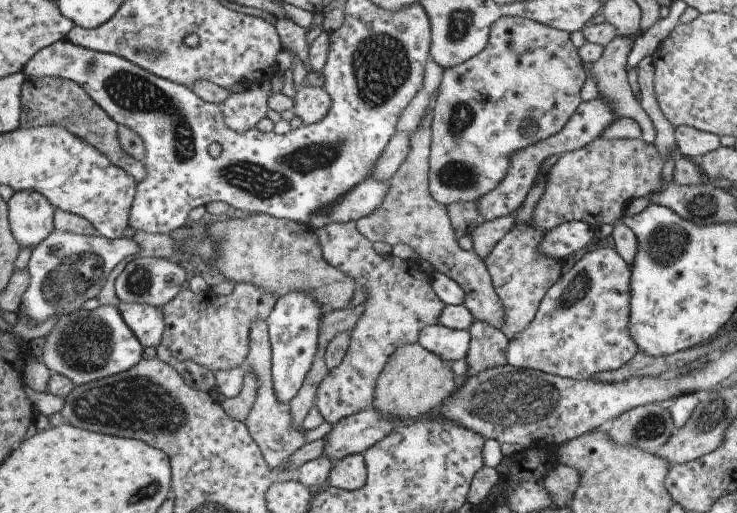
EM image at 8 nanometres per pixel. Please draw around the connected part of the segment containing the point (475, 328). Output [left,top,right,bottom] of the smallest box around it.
[454,318,509,390]

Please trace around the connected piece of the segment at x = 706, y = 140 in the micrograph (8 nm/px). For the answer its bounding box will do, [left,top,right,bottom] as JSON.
[674,125,720,160]

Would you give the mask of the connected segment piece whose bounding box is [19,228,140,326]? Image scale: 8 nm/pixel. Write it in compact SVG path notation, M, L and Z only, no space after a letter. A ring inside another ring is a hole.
M53 230L41 242L38 242L31 250L26 271L29 277L29 286L20 298L19 312L34 322L34 326L41 324L43 320L52 314L59 315L70 313L81 308L83 301L95 298L101 290L110 270L117 266L125 257L131 259L138 256L140 245L134 243L127 235L119 239L108 239L99 234L84 235L79 233Z

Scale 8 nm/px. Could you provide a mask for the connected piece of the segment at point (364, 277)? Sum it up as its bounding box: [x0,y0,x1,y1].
[314,221,445,425]

